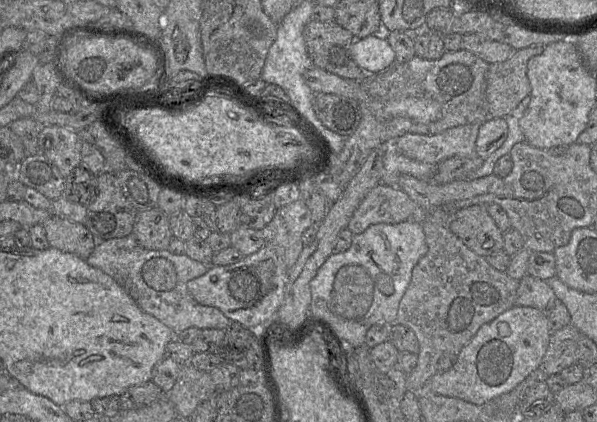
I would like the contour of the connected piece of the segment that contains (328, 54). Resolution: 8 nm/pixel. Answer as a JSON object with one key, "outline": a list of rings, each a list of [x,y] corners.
{"outline":[[[310,20],[303,31],[312,65],[344,79],[360,81],[363,70],[352,56],[354,36],[336,21]]]}

